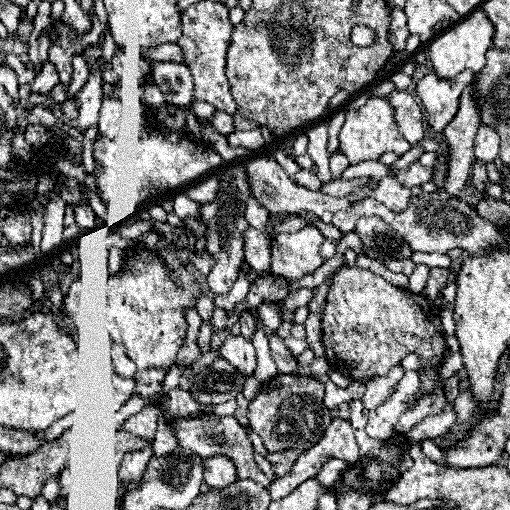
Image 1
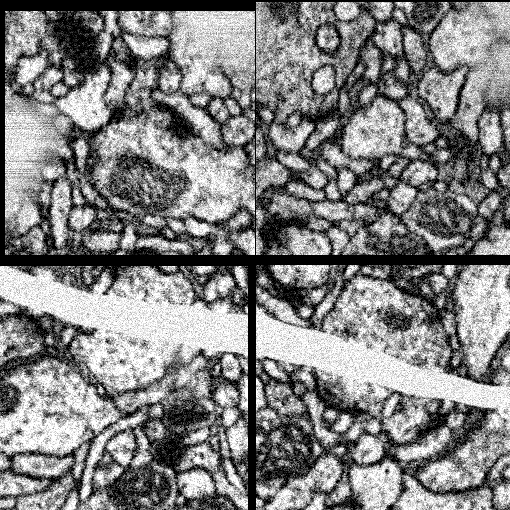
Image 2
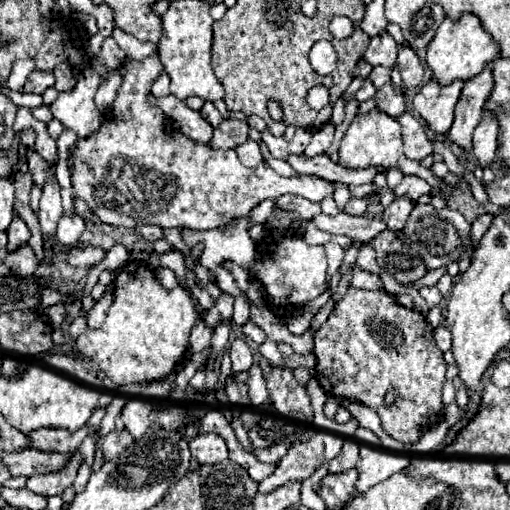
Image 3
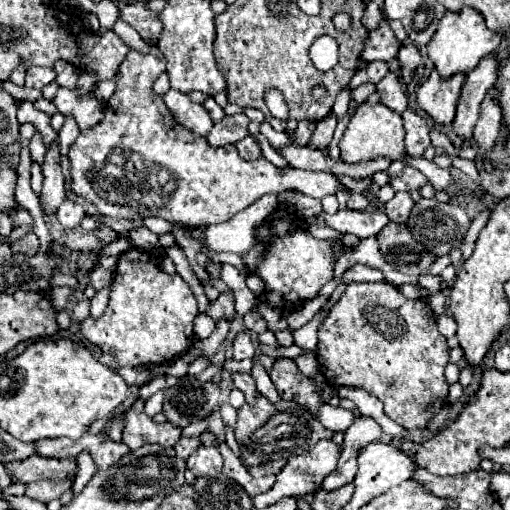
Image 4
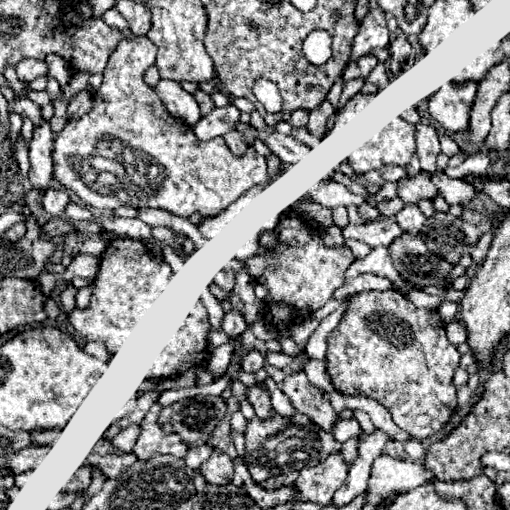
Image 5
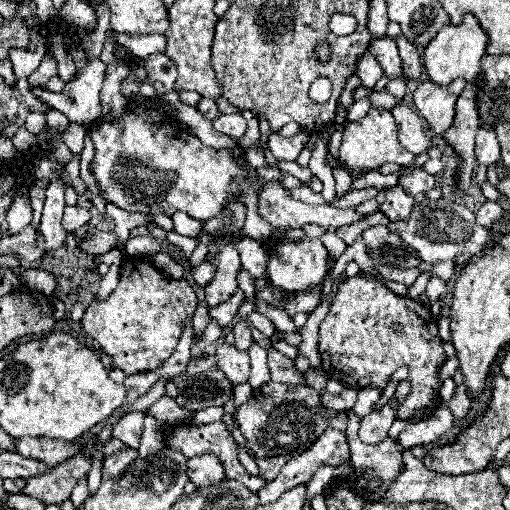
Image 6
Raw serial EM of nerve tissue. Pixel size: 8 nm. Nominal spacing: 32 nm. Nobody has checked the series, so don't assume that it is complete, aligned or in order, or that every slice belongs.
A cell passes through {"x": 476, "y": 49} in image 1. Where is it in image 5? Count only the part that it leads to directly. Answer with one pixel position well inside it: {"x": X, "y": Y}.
{"x": 451, "y": 24}

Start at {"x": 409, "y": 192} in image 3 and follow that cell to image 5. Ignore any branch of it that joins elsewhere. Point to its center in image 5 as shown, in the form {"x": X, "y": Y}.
{"x": 419, "y": 188}

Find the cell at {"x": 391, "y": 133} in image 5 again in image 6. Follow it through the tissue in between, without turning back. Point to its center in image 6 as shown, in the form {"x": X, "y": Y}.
{"x": 368, "y": 144}

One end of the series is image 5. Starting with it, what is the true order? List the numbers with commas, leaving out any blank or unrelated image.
5, 4, 3, 2, 6, 1

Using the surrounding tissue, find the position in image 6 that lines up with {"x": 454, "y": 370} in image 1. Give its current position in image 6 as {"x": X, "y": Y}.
{"x": 448, "y": 377}

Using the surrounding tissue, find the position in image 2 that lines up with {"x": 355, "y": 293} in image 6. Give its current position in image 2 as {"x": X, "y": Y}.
{"x": 359, "y": 289}

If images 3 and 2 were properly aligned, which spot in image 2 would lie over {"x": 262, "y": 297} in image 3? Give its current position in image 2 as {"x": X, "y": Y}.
{"x": 268, "y": 284}

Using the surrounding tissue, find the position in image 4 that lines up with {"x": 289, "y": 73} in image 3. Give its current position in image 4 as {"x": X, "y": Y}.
{"x": 290, "y": 68}

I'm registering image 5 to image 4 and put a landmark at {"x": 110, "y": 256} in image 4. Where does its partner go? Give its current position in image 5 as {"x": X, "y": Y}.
{"x": 98, "y": 245}

